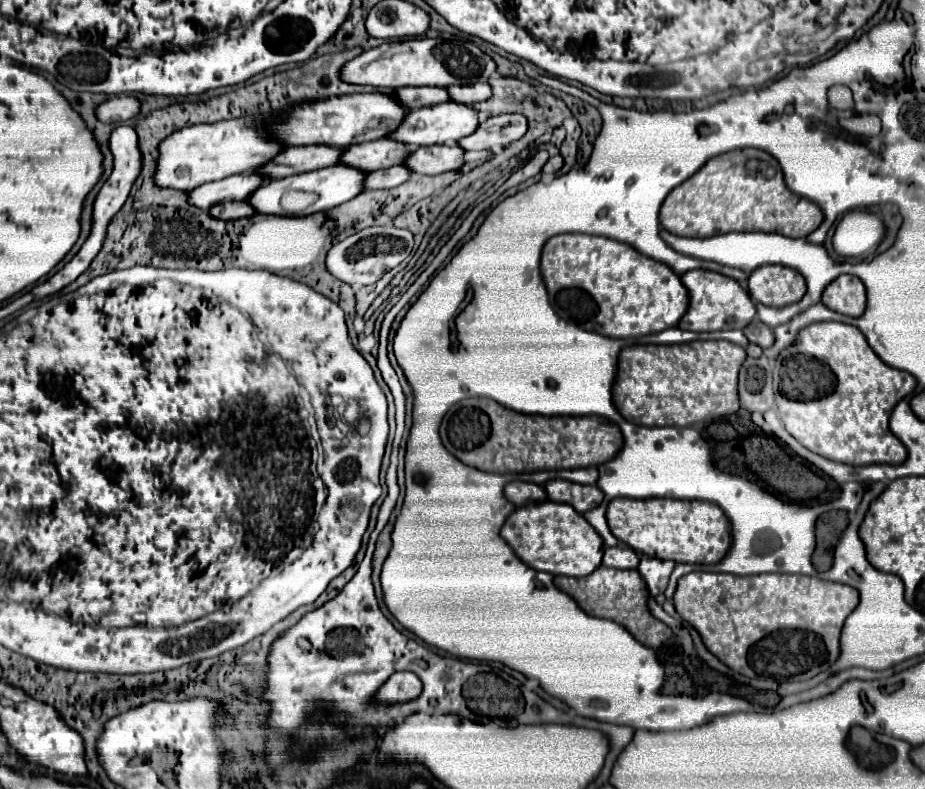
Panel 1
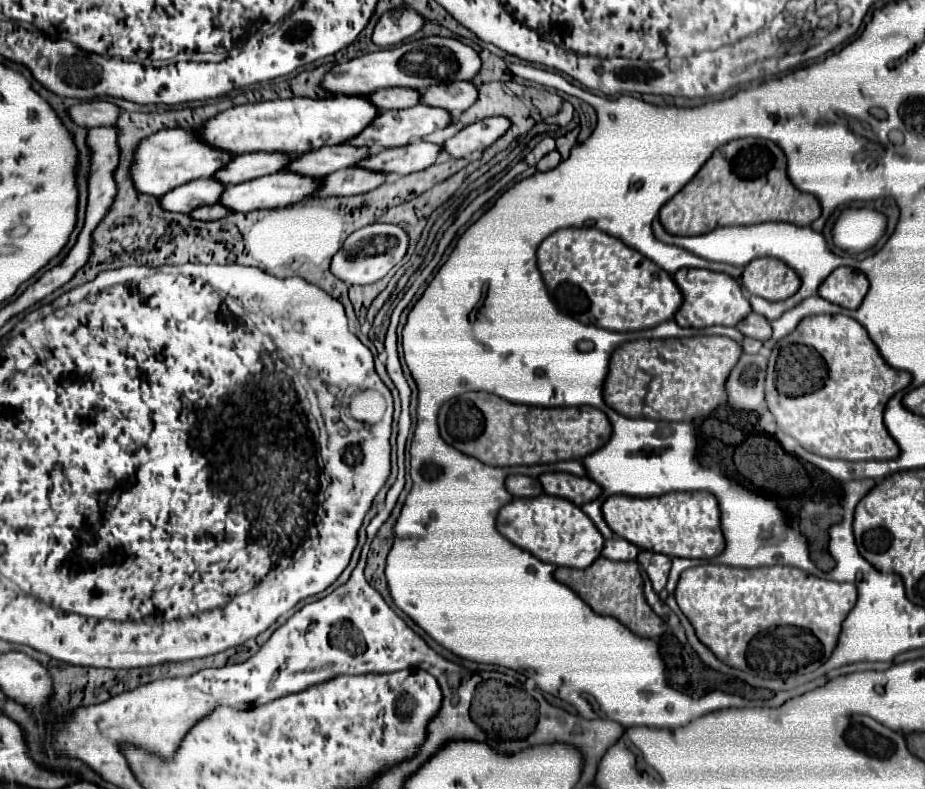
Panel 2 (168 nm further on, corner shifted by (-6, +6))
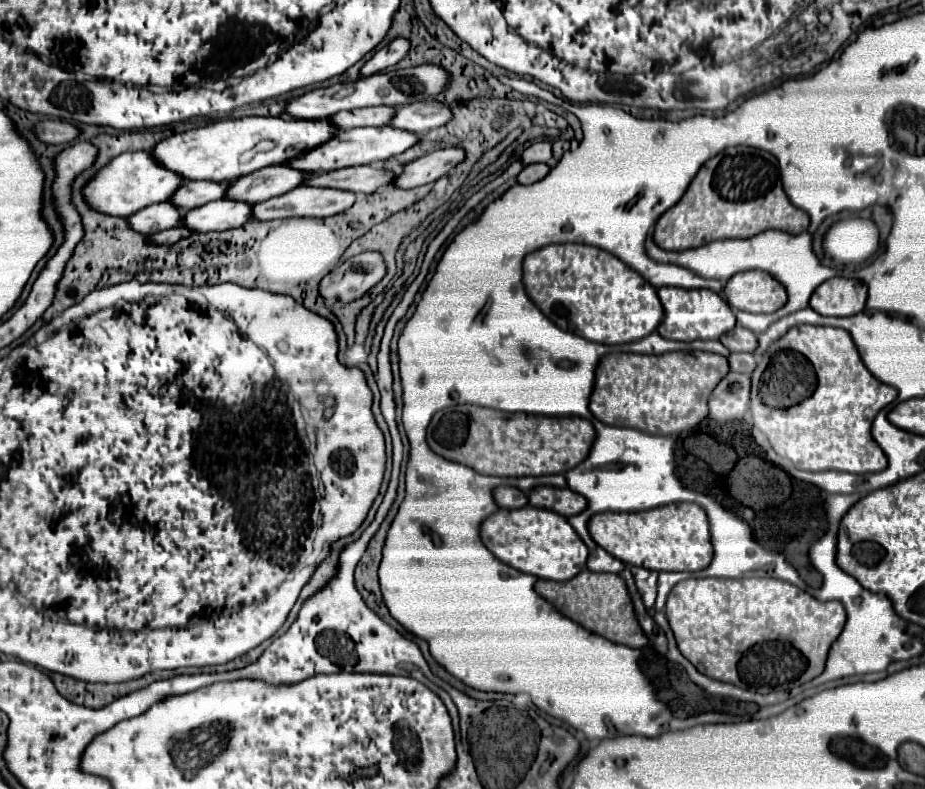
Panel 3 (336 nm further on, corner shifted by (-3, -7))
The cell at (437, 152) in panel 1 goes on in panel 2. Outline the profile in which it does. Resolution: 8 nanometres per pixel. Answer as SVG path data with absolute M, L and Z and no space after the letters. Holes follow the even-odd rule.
M412 141L406 147L374 151L370 157L362 159L356 167L374 169L378 173L408 175L408 173L422 171L422 169L428 169L430 165L434 165L440 151L442 151L440 145L426 143L426 141Z

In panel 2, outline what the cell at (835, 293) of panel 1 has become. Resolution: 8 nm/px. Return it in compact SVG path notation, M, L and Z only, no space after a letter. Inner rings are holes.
M852 267L834 269L820 285L818 295L830 303L846 309L860 307L864 295L868 293L868 279L862 271Z

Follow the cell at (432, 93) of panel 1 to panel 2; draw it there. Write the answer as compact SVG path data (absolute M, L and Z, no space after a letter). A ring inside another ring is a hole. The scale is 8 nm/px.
M390 87L390 89L378 89L376 93L368 95L368 99L372 101L372 105L378 111L386 111L386 109L406 109L406 107L414 107L420 101L420 91L416 89L402 89L402 87Z

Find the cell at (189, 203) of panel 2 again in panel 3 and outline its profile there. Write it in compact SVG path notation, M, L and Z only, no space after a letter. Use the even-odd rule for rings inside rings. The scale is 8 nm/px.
M161 202L161 204L153 204L153 206L139 210L139 214L129 216L129 222L131 222L133 230L139 230L139 232L151 236L161 230L181 226L183 216L175 204Z

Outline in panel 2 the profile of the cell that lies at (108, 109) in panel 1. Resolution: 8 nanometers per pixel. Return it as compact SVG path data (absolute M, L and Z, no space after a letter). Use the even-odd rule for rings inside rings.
M84 101L68 109L70 119L80 127L110 127L118 119L118 107L108 101Z

